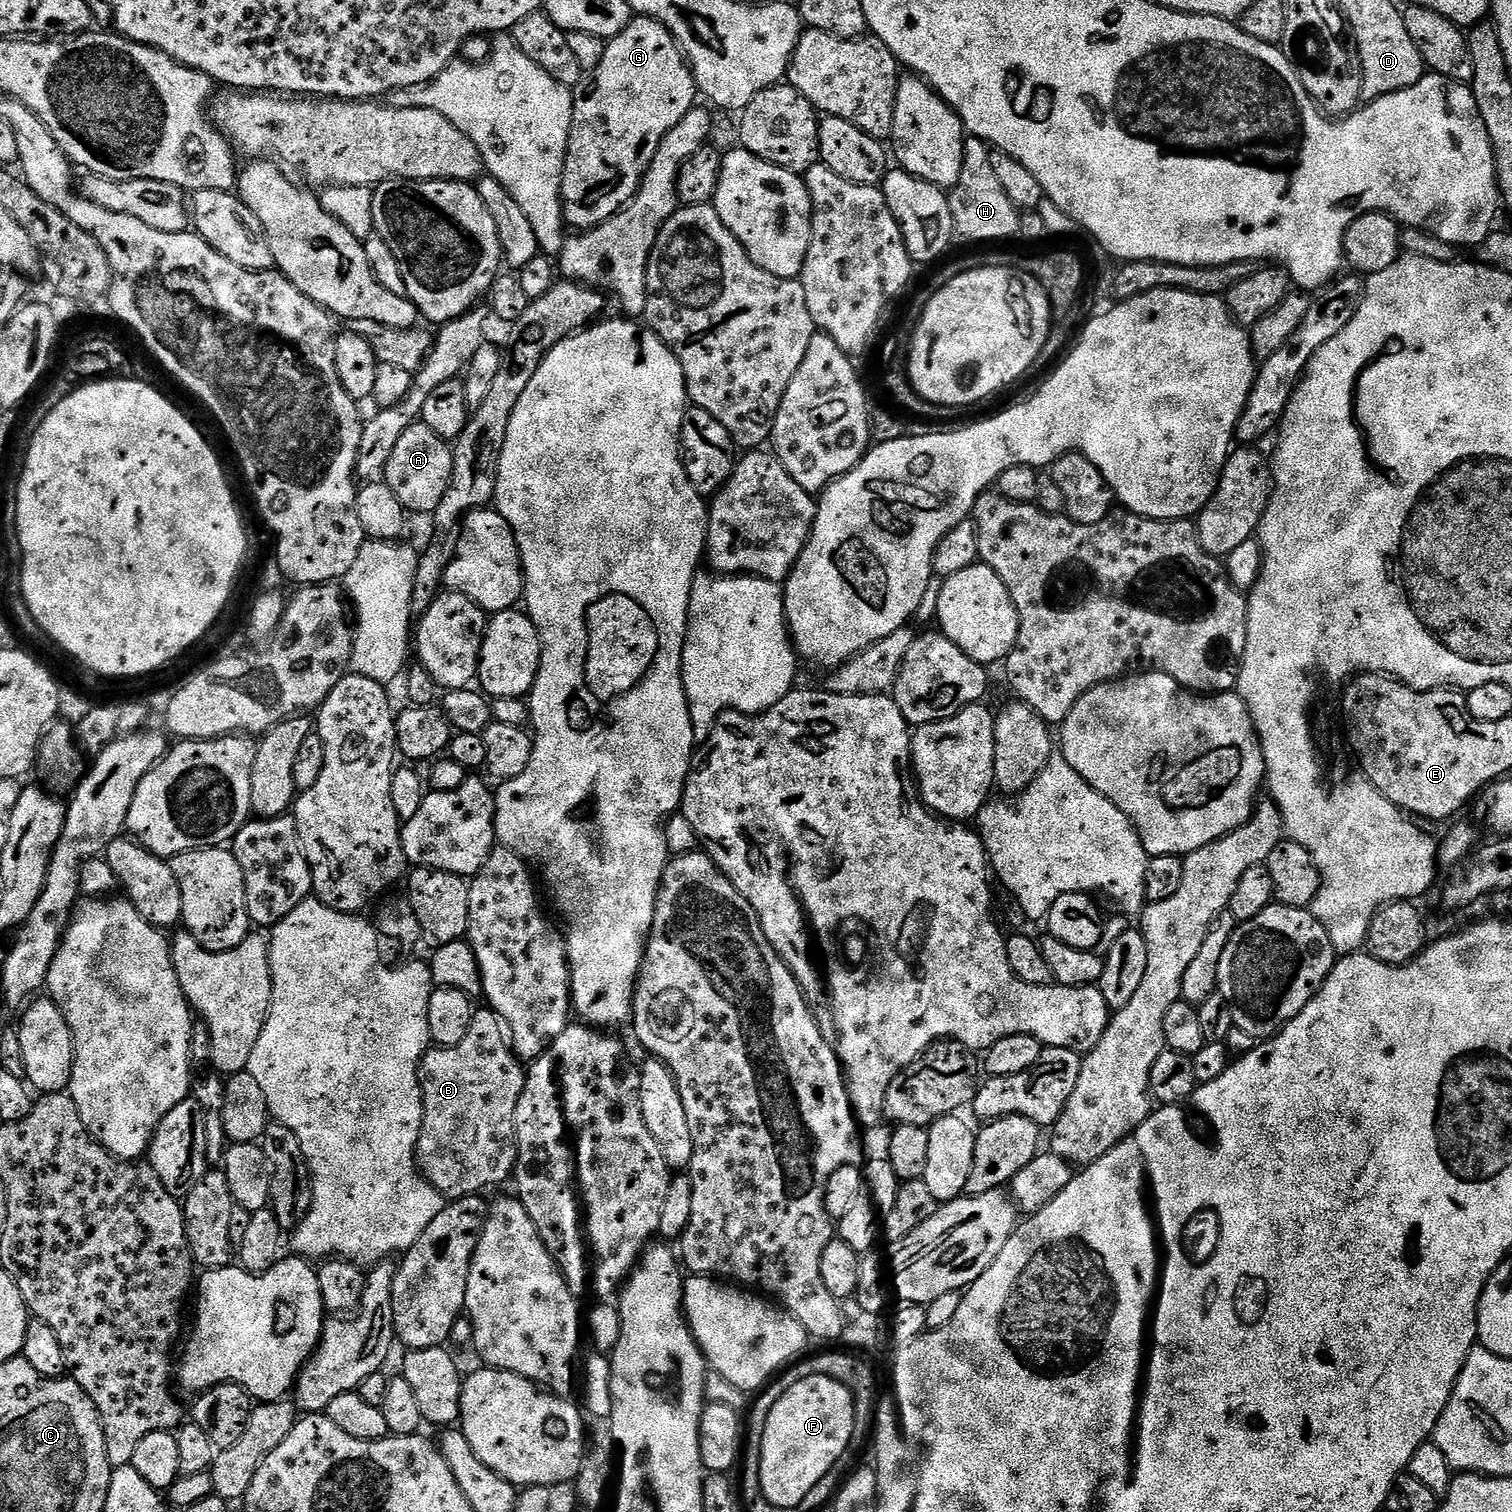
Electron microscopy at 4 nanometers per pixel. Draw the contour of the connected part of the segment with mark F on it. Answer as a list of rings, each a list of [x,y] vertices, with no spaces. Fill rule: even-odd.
[[[811,1376],[810,1378],[802,1378],[802,1382],[794,1382],[794,1386],[790,1386],[790,1390],[786,1390],[786,1394],[782,1394],[782,1398],[778,1398],[778,1402],[774,1402],[770,1414],[764,1417],[762,1421],[764,1433],[760,1436],[760,1476],[758,1475],[758,1486],[762,1490],[766,1502],[770,1502],[774,1506],[782,1506],[785,1510],[799,1509],[800,1504],[806,1498],[806,1494],[810,1494],[810,1490],[814,1490],[814,1486],[818,1486],[818,1482],[822,1482],[828,1476],[833,1475],[834,1469],[832,1467],[843,1458],[844,1451],[852,1444],[852,1435],[856,1432],[856,1423],[858,1423],[856,1399],[850,1394],[850,1390],[846,1386],[842,1386],[842,1382],[825,1376]]]

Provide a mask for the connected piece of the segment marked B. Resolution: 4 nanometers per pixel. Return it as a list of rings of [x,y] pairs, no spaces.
[[[484,1006],[482,1010],[473,1011],[470,1030],[466,1033],[466,1038],[458,1042],[458,1046],[453,1048],[441,1048],[439,1046],[429,1047],[428,1052],[420,1063],[420,1088],[424,1091],[424,1131],[422,1133],[422,1155],[418,1164],[423,1174],[438,1191],[440,1191],[449,1201],[460,1200],[463,1196],[475,1196],[483,1193],[483,1188],[492,1188],[495,1184],[500,1184],[504,1179],[511,1177],[516,1170],[516,1159],[518,1158],[518,1146],[516,1145],[516,1111],[518,1110],[518,1098],[522,1098],[524,1081],[526,1079],[526,1068],[519,1056],[512,1051],[510,1037],[504,1027],[498,1013],[491,1008]]]

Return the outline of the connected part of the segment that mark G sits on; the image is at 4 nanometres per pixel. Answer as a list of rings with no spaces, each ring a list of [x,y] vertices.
[[[636,16],[626,26],[626,30],[622,30],[607,41],[606,54],[602,54],[602,62],[598,62],[596,69],[575,89],[572,97],[572,129],[564,163],[564,191],[562,193],[565,225],[572,230],[597,228],[600,224],[605,224],[615,212],[619,212],[621,208],[625,207],[628,201],[635,196],[636,191],[640,189],[640,183],[644,180],[644,171],[650,166],[662,138],[667,132],[674,130],[674,126],[678,126],[678,122],[682,122],[684,115],[694,107],[697,100],[696,79],[692,76],[688,61],[684,59],[684,51],[680,49],[679,42],[672,37],[670,30],[666,30],[666,26],[662,26],[662,22],[652,20],[649,16]]]

